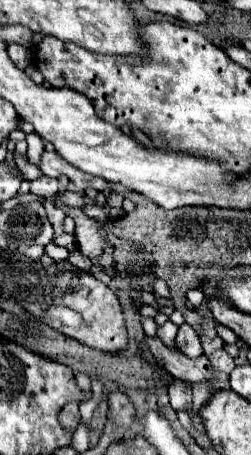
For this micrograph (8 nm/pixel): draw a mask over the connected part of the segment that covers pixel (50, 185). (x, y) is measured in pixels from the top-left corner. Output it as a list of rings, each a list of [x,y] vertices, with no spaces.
[[[41,176],[37,180],[31,182],[31,194],[37,194],[41,198],[49,198],[49,196],[55,196],[59,190],[57,190],[57,180],[51,180],[47,176]]]

